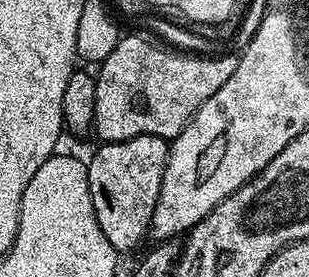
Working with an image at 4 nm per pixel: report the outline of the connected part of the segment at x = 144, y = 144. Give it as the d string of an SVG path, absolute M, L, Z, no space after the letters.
M141 134L138 138L101 143L101 148L92 157L87 157L90 199L94 206L94 214L97 215L98 224L103 234L106 234L107 241L120 254L134 251L143 242L144 236L146 240L149 235L154 218L154 206L158 206L158 190L162 190L162 174L168 161L168 145L169 141L163 136Z

